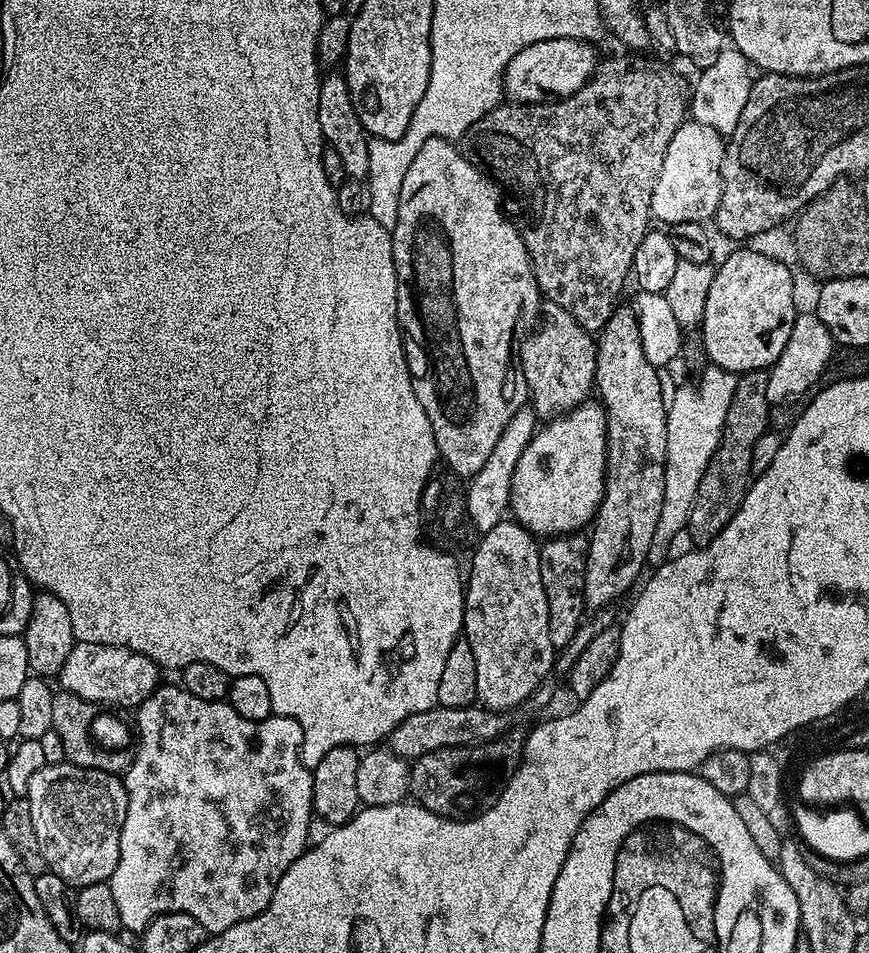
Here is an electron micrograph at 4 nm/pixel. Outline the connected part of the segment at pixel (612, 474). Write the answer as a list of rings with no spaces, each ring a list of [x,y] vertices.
[[[617,307],[612,313],[610,322],[598,334],[596,340],[596,382],[595,387],[598,389],[599,403],[604,409],[604,415],[608,418],[608,472],[604,476],[604,497],[600,503],[600,509],[596,511],[596,518],[590,525],[590,535],[588,536],[588,557],[582,562],[582,601],[585,609],[604,610],[615,602],[619,596],[627,594],[632,583],[636,579],[641,579],[640,571],[646,568],[648,564],[648,551],[654,542],[654,530],[658,530],[658,518],[662,518],[662,498],[666,490],[666,418],[668,417],[668,405],[666,403],[666,392],[664,396],[664,384],[660,381],[661,373],[642,354],[642,334],[638,330],[636,313],[631,307]]]

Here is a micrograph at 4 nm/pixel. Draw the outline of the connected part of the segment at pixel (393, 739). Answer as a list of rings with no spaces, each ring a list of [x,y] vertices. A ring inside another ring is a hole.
[[[483,706],[471,708],[442,708],[435,707],[430,710],[422,710],[418,714],[410,714],[399,724],[391,736],[387,737],[387,747],[392,749],[403,760],[413,761],[422,758],[422,754],[430,754],[434,750],[443,748],[467,748],[470,744],[490,742],[494,738],[503,736],[509,731],[509,717],[499,712],[492,712]]]

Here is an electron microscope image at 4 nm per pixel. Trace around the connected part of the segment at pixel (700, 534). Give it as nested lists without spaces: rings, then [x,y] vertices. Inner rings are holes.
[[[767,371],[743,373],[734,386],[734,398],[730,398],[730,410],[726,414],[724,429],[720,435],[720,445],[714,450],[706,470],[702,474],[702,482],[698,482],[698,494],[694,494],[694,502],[690,506],[690,514],[686,525],[686,536],[696,546],[710,543],[734,518],[738,506],[742,506],[748,486],[753,479],[752,451],[754,442],[762,438],[766,430],[764,423],[770,420],[770,405],[766,396]]]

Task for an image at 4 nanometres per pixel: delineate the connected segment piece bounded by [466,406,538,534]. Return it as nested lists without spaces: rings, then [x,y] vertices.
[[[521,406],[502,430],[502,438],[498,438],[490,458],[486,458],[486,466],[482,466],[482,470],[478,470],[478,474],[474,474],[467,481],[468,519],[475,531],[477,528],[477,533],[483,534],[494,530],[494,526],[498,526],[500,521],[509,515],[514,466],[518,466],[522,450],[526,450],[537,430],[538,417],[535,410],[530,406]]]

